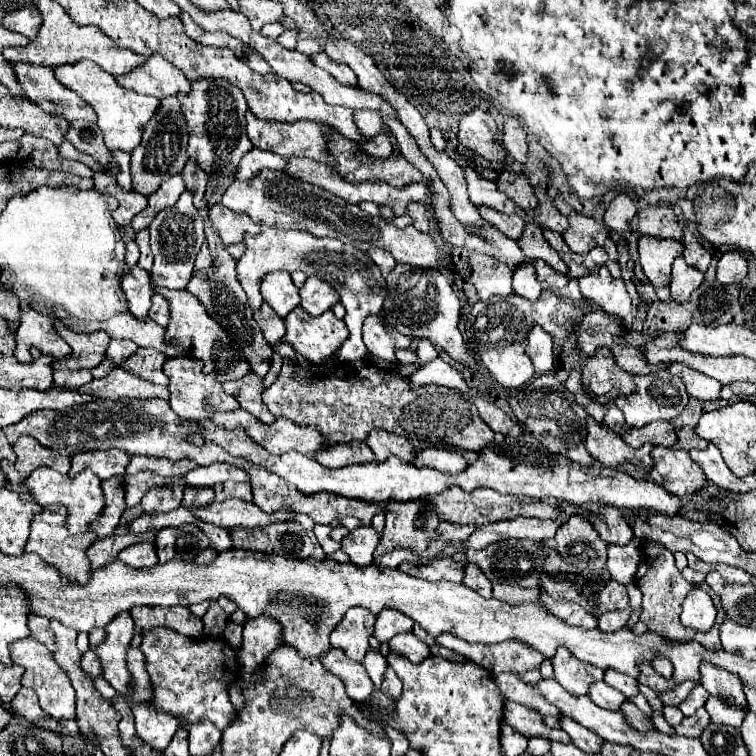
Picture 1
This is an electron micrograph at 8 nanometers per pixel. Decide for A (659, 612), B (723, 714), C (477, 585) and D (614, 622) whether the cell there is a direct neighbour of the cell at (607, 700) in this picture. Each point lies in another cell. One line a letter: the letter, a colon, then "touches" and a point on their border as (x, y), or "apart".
A: apart
B: apart
C: apart
D: apart

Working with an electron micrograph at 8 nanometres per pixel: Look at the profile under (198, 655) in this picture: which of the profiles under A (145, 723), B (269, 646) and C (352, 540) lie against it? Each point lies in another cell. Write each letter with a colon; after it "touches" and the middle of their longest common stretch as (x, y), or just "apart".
A: touches (165, 713)
B: touches (238, 660)
C: apart

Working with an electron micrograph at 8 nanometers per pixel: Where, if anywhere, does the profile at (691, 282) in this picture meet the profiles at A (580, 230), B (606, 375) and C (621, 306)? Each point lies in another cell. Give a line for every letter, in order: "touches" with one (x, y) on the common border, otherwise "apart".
A: apart
B: apart
C: apart

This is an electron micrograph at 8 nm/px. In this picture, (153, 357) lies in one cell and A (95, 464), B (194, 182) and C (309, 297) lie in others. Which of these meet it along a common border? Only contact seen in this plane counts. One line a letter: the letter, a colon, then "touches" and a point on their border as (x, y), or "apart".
A: apart
B: apart
C: apart

